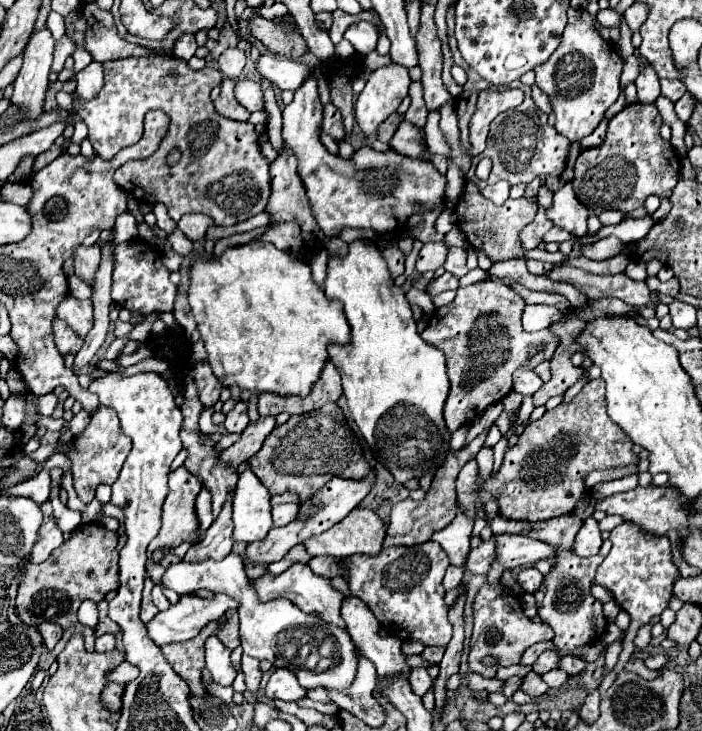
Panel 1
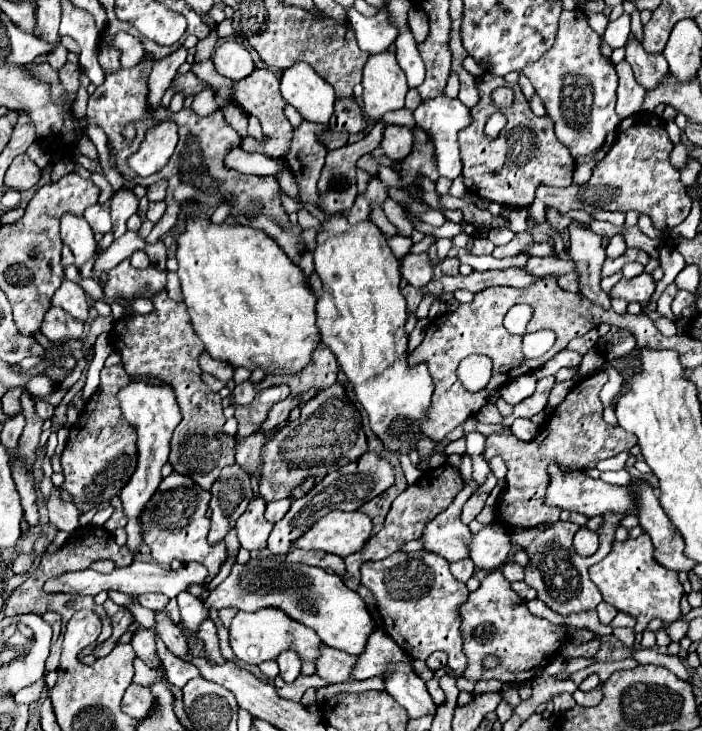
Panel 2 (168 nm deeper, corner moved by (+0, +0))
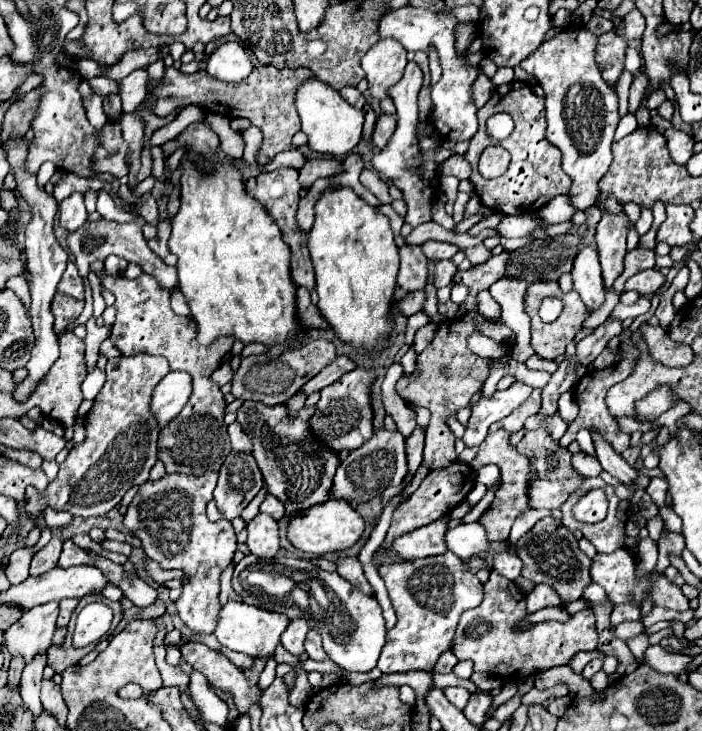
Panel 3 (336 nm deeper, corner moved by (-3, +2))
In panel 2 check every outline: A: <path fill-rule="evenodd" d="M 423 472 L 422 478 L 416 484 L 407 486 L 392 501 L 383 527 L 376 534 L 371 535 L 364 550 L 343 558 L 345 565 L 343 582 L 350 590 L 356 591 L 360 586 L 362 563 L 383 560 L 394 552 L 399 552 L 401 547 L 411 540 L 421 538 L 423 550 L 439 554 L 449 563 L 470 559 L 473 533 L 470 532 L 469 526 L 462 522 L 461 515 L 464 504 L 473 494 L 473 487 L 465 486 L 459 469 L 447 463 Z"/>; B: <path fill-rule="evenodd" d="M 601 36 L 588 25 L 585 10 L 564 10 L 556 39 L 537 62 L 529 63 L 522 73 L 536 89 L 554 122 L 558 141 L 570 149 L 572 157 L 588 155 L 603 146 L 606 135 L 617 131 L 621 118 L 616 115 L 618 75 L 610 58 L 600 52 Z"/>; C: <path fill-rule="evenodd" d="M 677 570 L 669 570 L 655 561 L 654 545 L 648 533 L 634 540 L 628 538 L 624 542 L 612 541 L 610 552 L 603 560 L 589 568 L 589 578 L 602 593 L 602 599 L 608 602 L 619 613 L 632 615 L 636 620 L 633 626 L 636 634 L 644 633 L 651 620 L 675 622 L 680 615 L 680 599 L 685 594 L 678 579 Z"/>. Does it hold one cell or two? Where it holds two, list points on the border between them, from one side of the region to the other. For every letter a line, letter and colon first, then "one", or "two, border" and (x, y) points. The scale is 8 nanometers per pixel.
A: two, border (464, 485), (447, 508), (438, 513), (425, 526), (421, 537)
B: one
C: one

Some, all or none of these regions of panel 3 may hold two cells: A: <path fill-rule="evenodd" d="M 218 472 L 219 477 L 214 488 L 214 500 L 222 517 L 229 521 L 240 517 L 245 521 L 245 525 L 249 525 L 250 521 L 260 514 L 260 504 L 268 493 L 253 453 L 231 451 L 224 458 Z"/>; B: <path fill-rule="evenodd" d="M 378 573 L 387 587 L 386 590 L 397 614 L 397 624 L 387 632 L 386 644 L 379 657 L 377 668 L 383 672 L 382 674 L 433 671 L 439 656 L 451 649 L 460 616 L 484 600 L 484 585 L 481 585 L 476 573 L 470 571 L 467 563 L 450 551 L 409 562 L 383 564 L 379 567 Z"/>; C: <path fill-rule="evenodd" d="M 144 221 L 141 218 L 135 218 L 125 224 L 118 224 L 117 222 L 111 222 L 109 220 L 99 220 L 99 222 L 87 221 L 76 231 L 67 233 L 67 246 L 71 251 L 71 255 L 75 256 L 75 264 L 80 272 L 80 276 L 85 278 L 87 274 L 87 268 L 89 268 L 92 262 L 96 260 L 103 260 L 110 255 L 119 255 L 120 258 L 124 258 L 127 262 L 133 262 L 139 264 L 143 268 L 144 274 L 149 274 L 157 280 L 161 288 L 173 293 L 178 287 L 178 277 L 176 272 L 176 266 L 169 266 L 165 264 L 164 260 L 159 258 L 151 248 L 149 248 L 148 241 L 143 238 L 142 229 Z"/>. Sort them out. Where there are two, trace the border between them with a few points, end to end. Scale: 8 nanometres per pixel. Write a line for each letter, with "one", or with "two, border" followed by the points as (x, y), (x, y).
A: two, border (263, 486), (240, 511), (240, 516)
B: one
C: one

